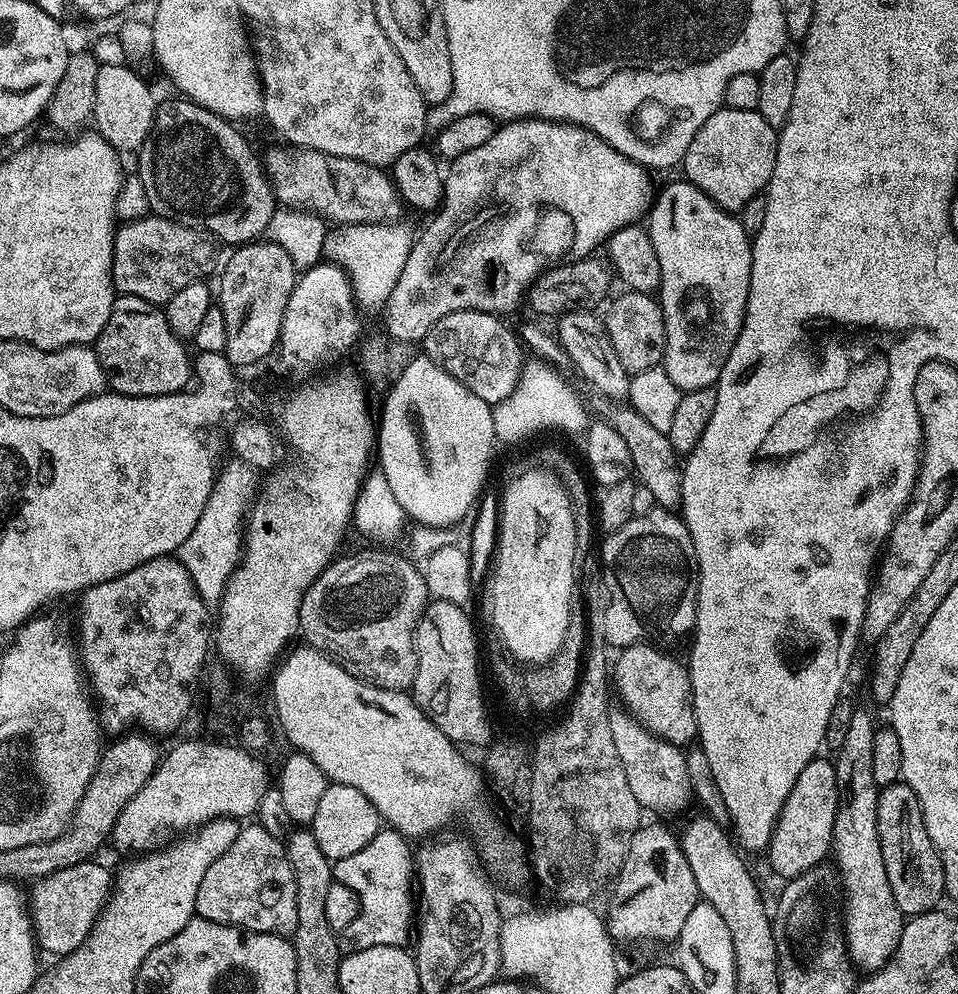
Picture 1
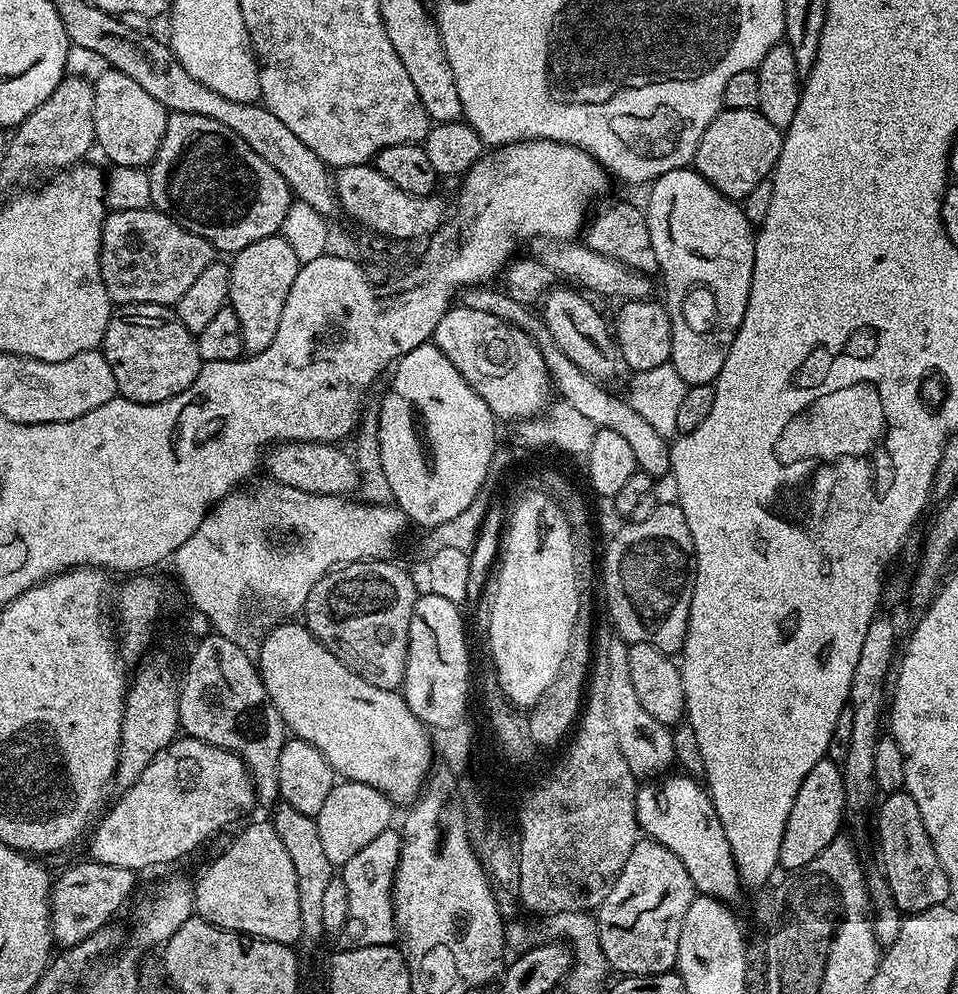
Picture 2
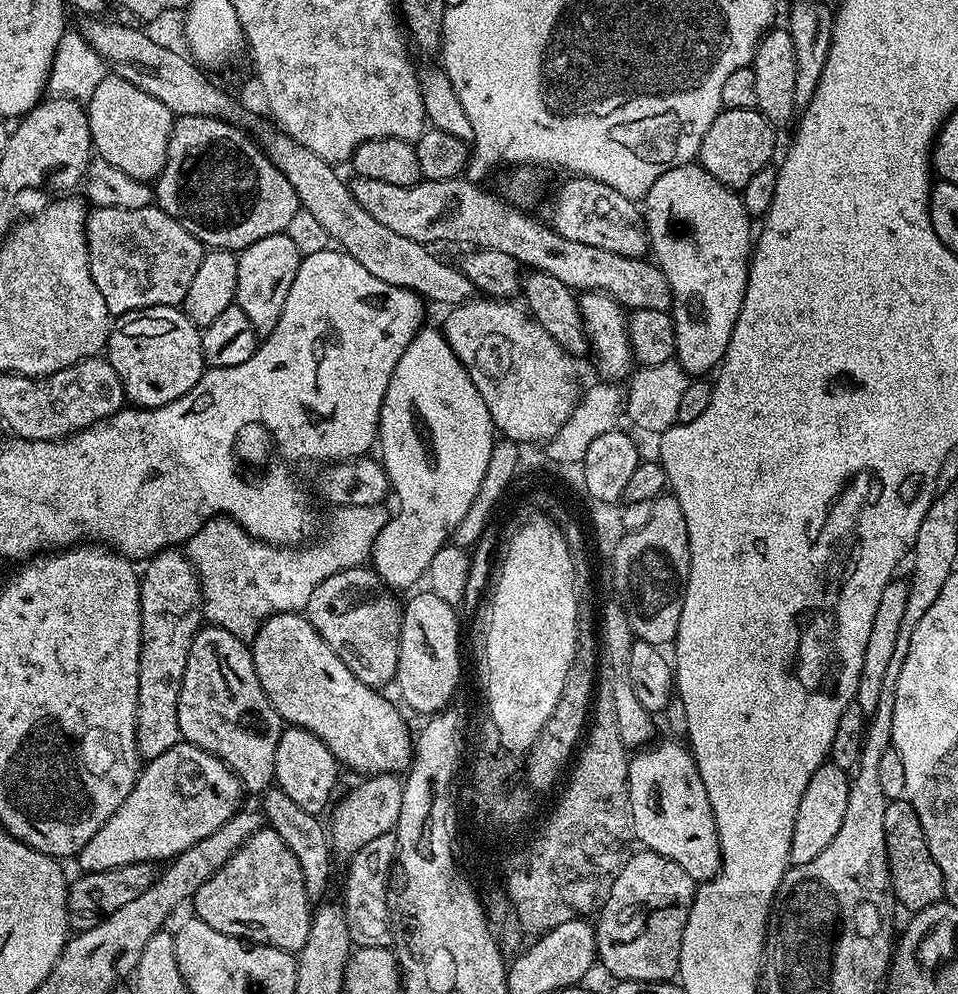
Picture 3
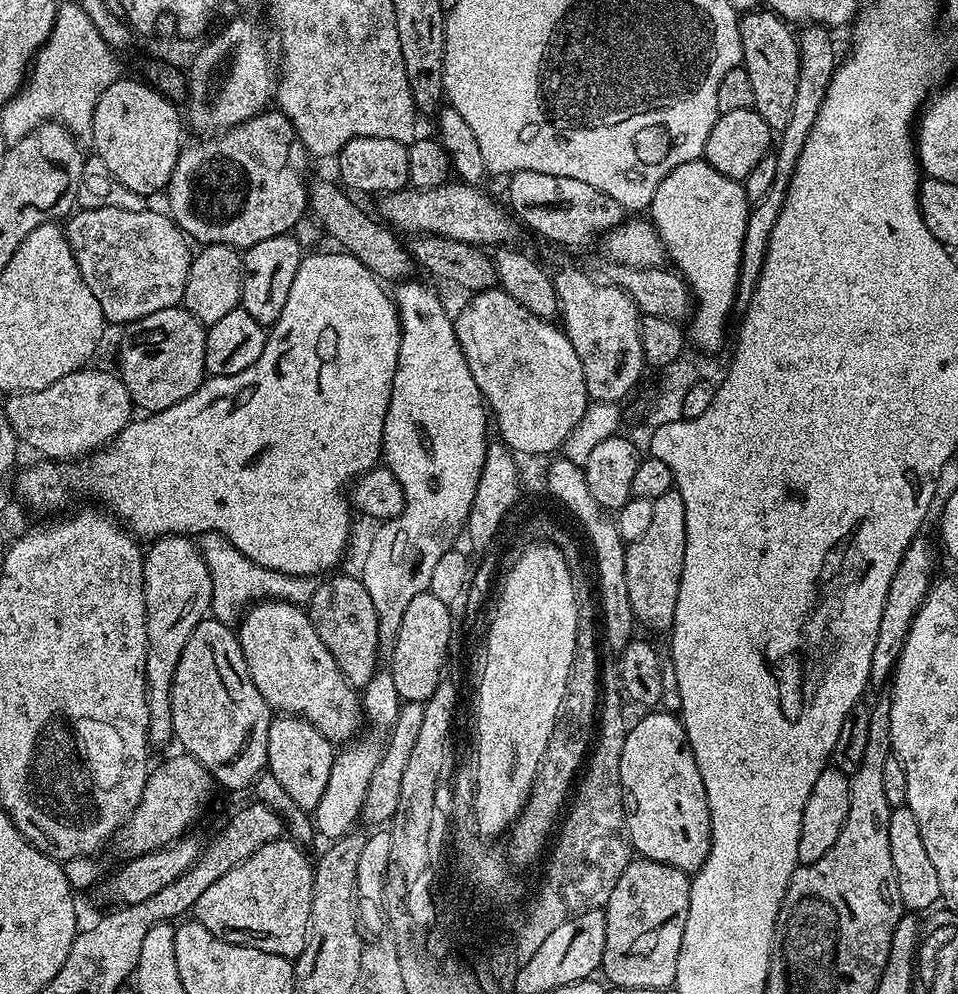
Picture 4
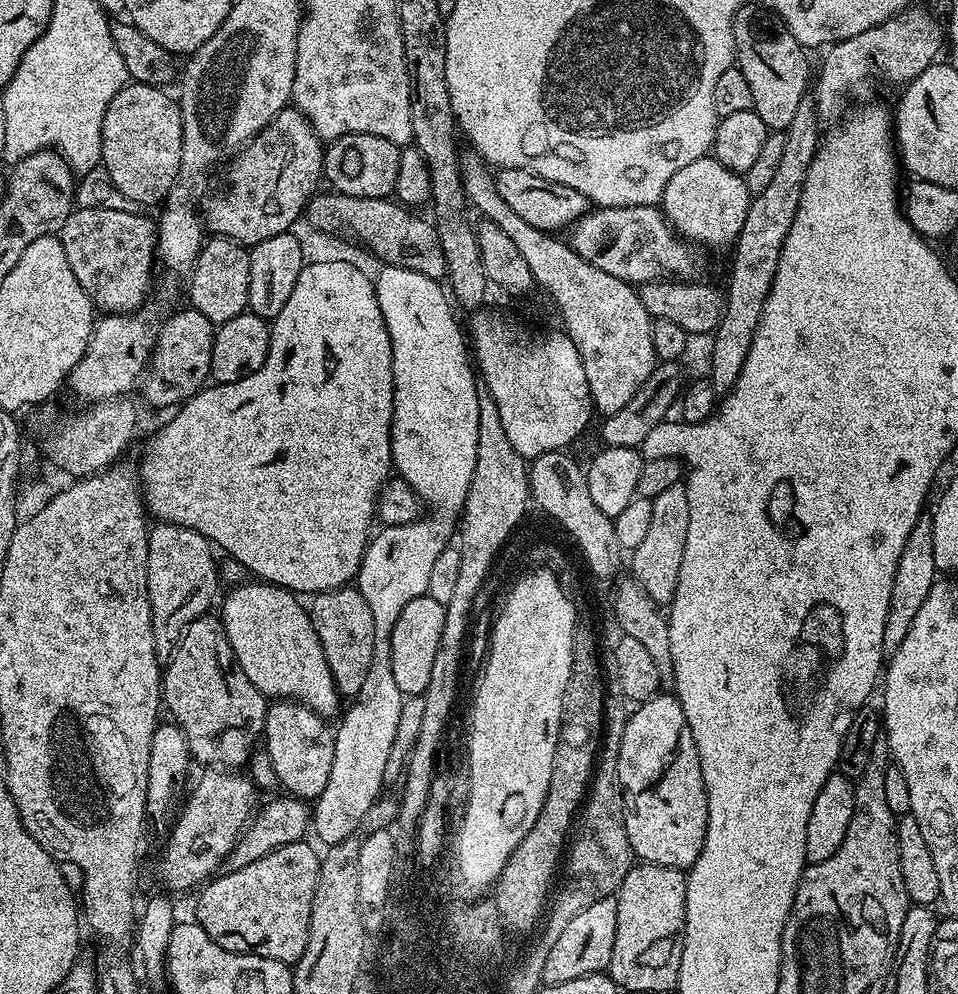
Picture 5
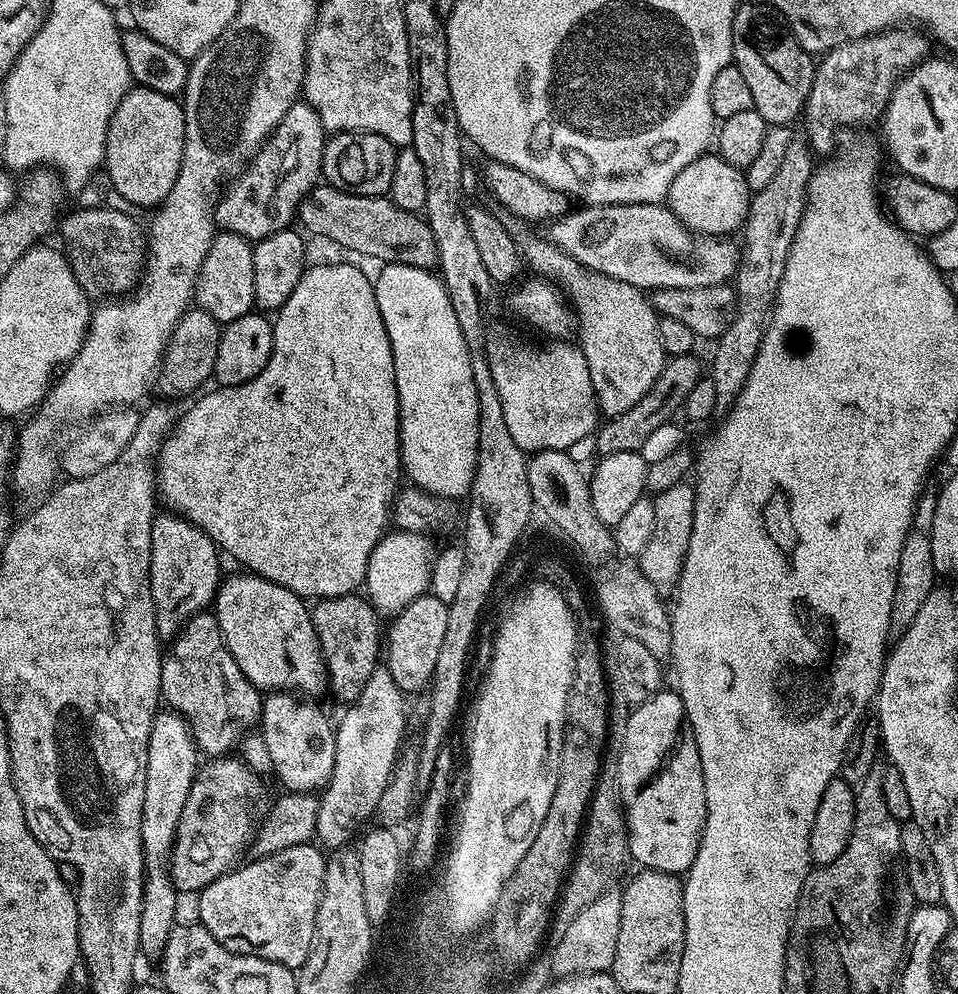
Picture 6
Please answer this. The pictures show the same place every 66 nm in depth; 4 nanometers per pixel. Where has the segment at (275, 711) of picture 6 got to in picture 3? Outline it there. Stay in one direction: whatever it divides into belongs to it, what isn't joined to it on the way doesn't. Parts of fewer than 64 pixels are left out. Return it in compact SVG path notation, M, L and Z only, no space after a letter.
M288 726L278 738L278 750L274 754L275 787L286 790L287 796L302 806L310 814L320 816L323 808L333 803L332 791L336 788L336 779L342 773L341 765L336 763L334 754L310 730Z

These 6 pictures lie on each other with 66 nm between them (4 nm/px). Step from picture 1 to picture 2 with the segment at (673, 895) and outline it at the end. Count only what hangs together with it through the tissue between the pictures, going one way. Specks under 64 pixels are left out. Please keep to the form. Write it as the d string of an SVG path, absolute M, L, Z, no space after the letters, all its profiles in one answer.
M637 839L630 858L626 858L626 866L622 866L622 874L618 874L610 894L606 894L594 916L609 969L624 976L653 976L673 971L682 918L686 918L686 910L690 910L690 902L697 895L686 866L678 862L678 854L666 850L656 840Z

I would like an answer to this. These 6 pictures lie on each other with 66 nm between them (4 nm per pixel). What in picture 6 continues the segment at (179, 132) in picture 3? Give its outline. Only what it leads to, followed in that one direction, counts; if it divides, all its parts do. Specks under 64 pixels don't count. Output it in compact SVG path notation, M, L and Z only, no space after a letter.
M306 102L290 106L243 175L223 193L216 208L217 225L253 242L289 227L296 220L296 209L321 179L325 139L322 118L311 106Z

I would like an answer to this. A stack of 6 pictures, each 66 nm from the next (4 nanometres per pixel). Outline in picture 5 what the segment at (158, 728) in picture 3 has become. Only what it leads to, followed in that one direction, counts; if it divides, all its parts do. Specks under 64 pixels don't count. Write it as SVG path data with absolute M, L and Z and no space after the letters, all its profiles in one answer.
M156 522L148 534L148 597L154 626L154 646L156 657L162 662L172 658L184 631L199 616L205 615L216 596L216 576L218 580L218 560L212 557L214 545L198 530L186 526Z

